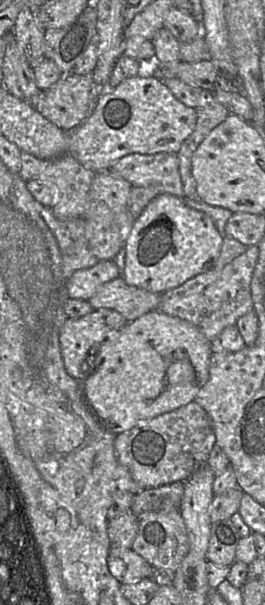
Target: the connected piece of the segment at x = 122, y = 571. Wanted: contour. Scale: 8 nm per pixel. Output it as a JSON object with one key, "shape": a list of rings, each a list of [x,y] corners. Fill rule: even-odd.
{"shape":[[[111,547],[107,565],[110,573],[122,584],[155,578],[157,572],[131,548]]]}

